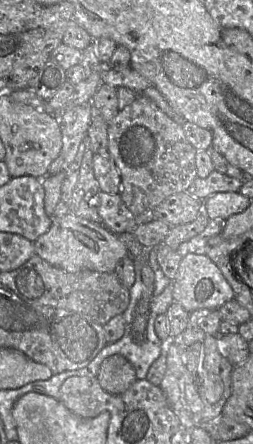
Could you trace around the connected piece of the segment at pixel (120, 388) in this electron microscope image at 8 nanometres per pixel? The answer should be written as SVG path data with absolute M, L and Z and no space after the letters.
M119 354L106 357L95 377L103 390L114 395L124 393L137 379L133 365Z

